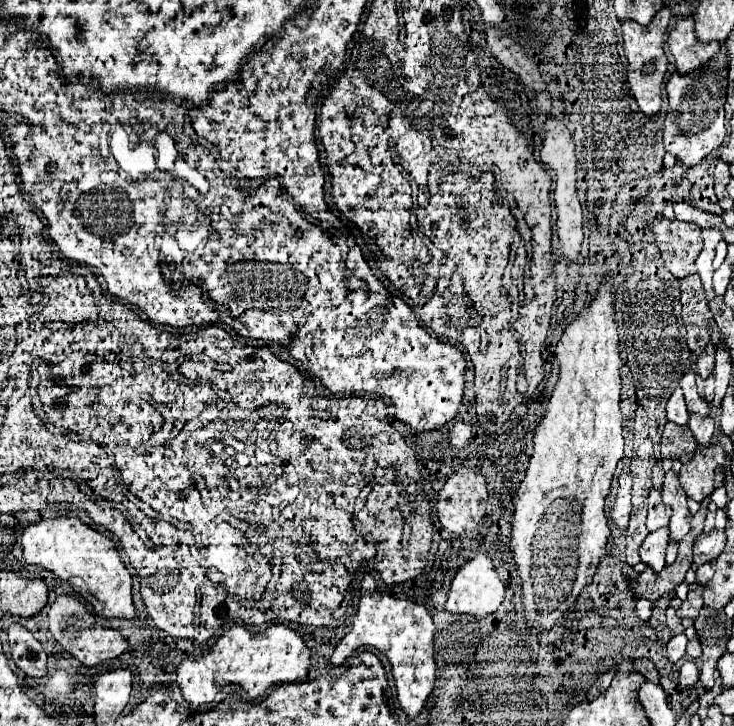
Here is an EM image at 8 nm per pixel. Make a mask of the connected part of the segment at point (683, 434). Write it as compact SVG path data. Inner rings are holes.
M668 423L662 433L662 459L678 459L682 463L690 461L694 457L698 445L694 443L694 437L688 427L680 427L674 423Z

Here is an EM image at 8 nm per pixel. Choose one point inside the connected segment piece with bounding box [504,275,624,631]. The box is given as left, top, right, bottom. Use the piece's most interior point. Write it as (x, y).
(570, 468)

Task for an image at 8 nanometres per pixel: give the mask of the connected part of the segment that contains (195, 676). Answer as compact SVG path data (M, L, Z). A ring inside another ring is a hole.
M278 623L268 627L264 633L252 633L246 625L232 625L216 639L210 651L194 657L194 661L180 661L176 683L180 685L184 699L190 705L200 707L212 703L216 691L224 683L238 683L248 691L250 699L258 699L274 683L296 683L304 679L308 665L310 649L294 629Z

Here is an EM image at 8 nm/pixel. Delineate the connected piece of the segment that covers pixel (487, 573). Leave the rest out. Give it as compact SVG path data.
M478 547L476 555L466 561L454 575L452 583L450 583L450 593L448 593L448 601L446 601L446 609L450 613L470 613L470 615L478 615L484 617L488 613L494 613L500 603L504 599L504 581L498 575L498 569L492 565L490 555L484 551L484 547Z

